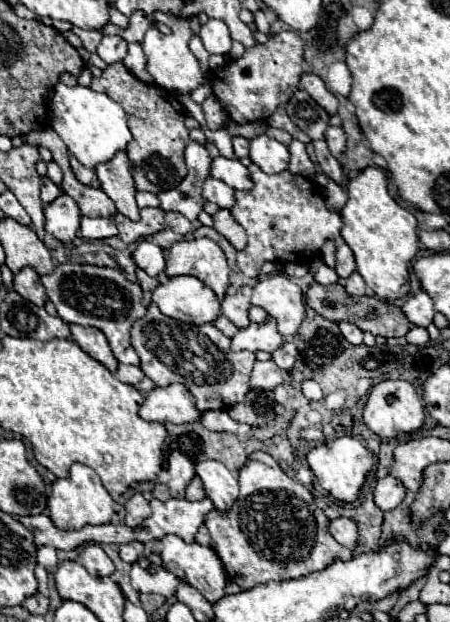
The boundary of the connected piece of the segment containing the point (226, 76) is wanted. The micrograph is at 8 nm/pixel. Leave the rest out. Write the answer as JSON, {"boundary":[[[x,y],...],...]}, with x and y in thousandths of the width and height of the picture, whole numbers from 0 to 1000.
{"boundary":[[[656,50],[602,56],[589,72],[562,72],[544,85],[513,98],[504,108],[478,114],[473,150],[513,188],[513,195],[540,201],[562,195],[589,195],[611,182],[624,166],[638,166],[664,143],[673,121],[673,63]]]}

